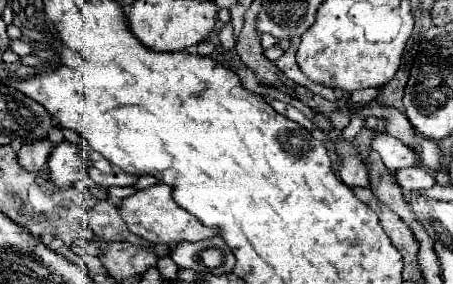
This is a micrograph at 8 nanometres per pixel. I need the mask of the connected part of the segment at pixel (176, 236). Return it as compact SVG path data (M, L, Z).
M156 184L146 190L138 190L134 196L126 198L120 206L120 216L128 224L128 228L148 240L148 242L170 242L168 246L176 246L176 242L198 242L204 238L218 236L218 228L208 228L202 222L198 222L196 216L190 216L184 208L180 208L172 198L172 186L170 184Z

